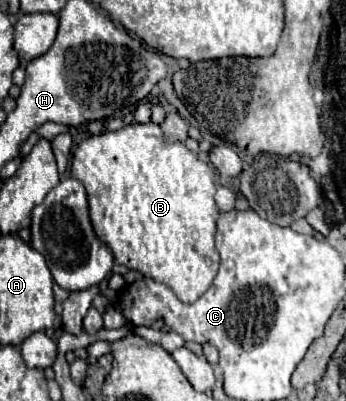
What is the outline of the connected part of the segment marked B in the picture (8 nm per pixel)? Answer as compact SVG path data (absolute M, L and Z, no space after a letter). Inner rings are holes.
M131 123L119 131L105 131L105 133L99 133L99 135L93 135L93 137L87 137L85 141L81 141L73 153L73 163L71 163L71 175L81 181L87 189L87 197L89 197L89 213L91 213L91 223L93 223L93 229L97 233L97 237L113 251L113 257L115 257L115 263L119 265L125 265L127 269L133 269L133 271L139 271L143 273L145 277L151 277L163 285L167 285L183 303L195 303L213 283L215 275L217 275L217 269L219 269L219 253L215 249L215 243L213 243L213 237L215 237L215 223L217 223L217 217L219 217L219 211L217 211L217 203L215 203L215 193L217 193L217 185L215 185L215 169L201 161L195 153L191 153L183 143L175 141L167 141L165 135L163 135L163 129L155 123Z

